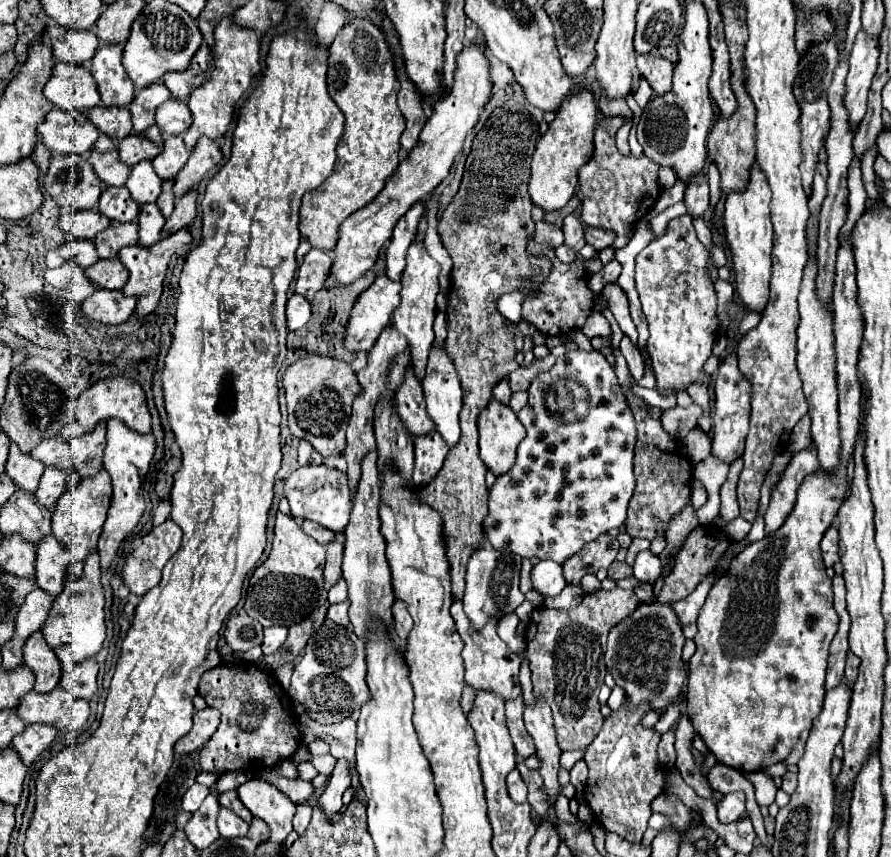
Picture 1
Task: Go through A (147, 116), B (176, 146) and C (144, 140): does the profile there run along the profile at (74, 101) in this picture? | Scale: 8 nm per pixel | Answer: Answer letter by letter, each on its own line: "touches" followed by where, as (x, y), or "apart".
A: apart
B: apart
C: apart

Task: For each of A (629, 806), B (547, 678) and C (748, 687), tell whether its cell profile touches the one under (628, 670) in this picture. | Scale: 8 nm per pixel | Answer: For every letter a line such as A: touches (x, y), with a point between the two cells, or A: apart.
A: touches (638, 704)
B: touches (609, 632)
C: touches (687, 671)

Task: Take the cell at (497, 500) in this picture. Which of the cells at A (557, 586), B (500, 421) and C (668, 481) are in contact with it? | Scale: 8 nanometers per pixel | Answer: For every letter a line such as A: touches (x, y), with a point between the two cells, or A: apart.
A: touches (552, 560)
B: touches (516, 447)
C: touches (635, 442)

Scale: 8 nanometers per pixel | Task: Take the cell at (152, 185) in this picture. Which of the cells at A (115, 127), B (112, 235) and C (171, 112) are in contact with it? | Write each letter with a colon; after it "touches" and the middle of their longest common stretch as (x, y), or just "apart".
A: apart
B: apart
C: apart

